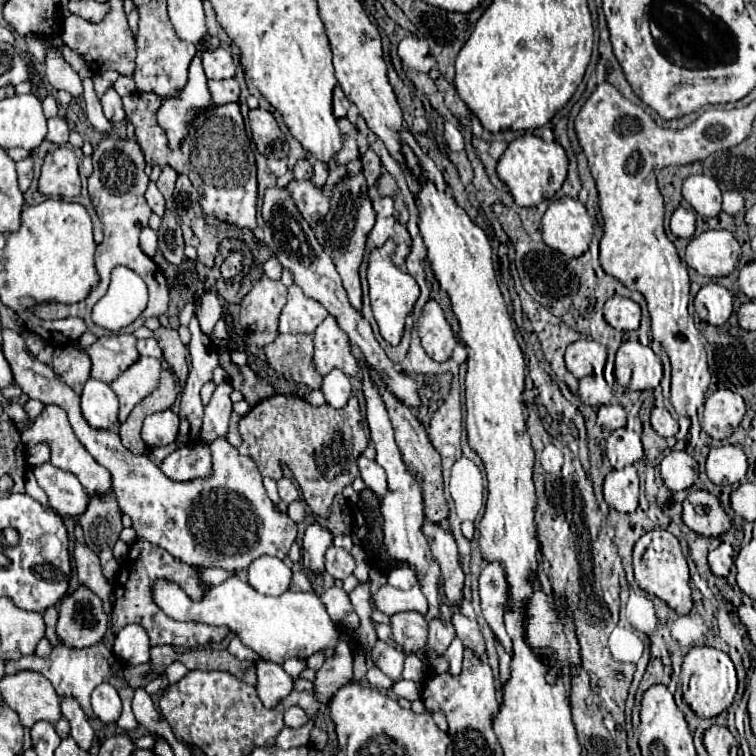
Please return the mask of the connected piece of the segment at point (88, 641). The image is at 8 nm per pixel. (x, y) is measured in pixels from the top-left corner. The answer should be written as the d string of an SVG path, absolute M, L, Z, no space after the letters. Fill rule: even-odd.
M79 587L73 595L61 599L57 635L67 647L91 647L99 643L107 631L109 615L101 609L101 599L87 587Z

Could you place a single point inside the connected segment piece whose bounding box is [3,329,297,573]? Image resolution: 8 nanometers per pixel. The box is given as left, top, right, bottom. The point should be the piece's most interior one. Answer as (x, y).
(226, 521)

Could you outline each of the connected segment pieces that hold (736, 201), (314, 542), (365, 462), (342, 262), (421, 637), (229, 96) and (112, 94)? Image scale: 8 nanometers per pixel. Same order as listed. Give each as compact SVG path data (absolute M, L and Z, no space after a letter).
M727 191L723 193L723 211L729 215L737 215L743 209L743 197L741 193L735 191Z
M317 523L309 525L305 531L305 539L303 539L303 553L301 553L303 565L313 573L323 573L325 571L323 557L331 543L333 543L333 535L329 529Z
M359 455L357 457L357 467L359 467L359 475L361 479L365 481L365 485L377 495L377 497L383 497L385 491L387 491L387 477L385 477L385 471L371 459Z
M359 173L355 177L347 177L343 179L339 185L335 185L333 191L333 199L331 199L331 209L325 215L325 219L315 227L315 235L319 239L321 245L325 245L325 249L329 247L331 251L331 259L343 279L343 287L347 291L347 297L351 301L351 305L355 309L361 311L361 281L359 281L359 265L363 259L363 251L365 251L365 241L367 241L367 233L373 229L375 225L375 211L373 205L367 197L367 185L365 185L365 177Z
M405 611L391 615L391 639L405 651L417 653L427 645L428 622L421 613Z
M235 79L209 81L209 91L213 95L215 105L225 105L239 99L239 83Z
M111 87L107 89L107 93L101 97L101 107L105 111L105 117L113 123L117 121L123 121L125 119L125 111L123 111L123 105L121 105L121 97L117 95L117 91Z

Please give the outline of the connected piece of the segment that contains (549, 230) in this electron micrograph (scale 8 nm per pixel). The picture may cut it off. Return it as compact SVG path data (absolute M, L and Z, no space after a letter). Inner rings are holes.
M561 197L547 207L541 219L541 235L551 249L567 257L579 257L589 249L593 219L579 199Z

